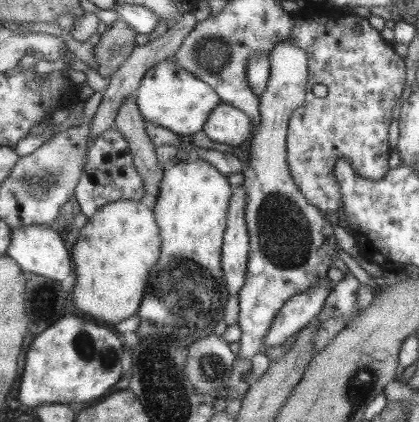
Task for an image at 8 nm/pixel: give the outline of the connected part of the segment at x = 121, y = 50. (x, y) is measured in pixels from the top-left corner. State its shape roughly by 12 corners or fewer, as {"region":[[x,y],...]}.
{"region":[[120,19],[106,27],[94,52],[108,79],[133,50],[135,31]]}

